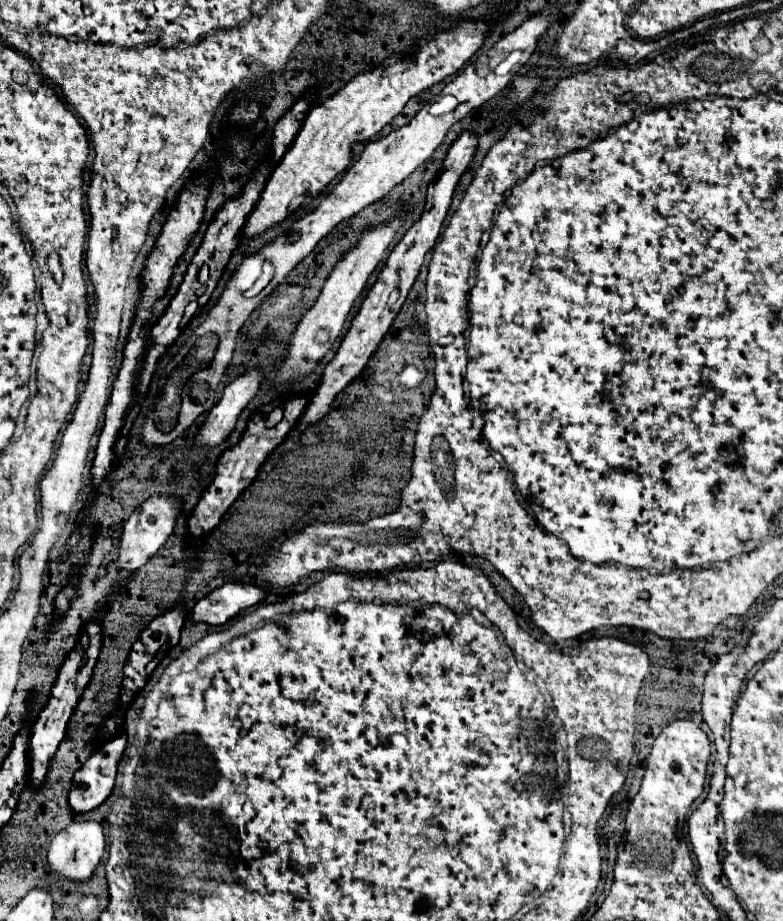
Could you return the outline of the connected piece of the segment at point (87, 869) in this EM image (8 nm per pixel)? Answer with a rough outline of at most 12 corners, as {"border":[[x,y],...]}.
{"border":[[97,820],[71,822],[47,858],[61,878],[83,882],[105,852]]}

